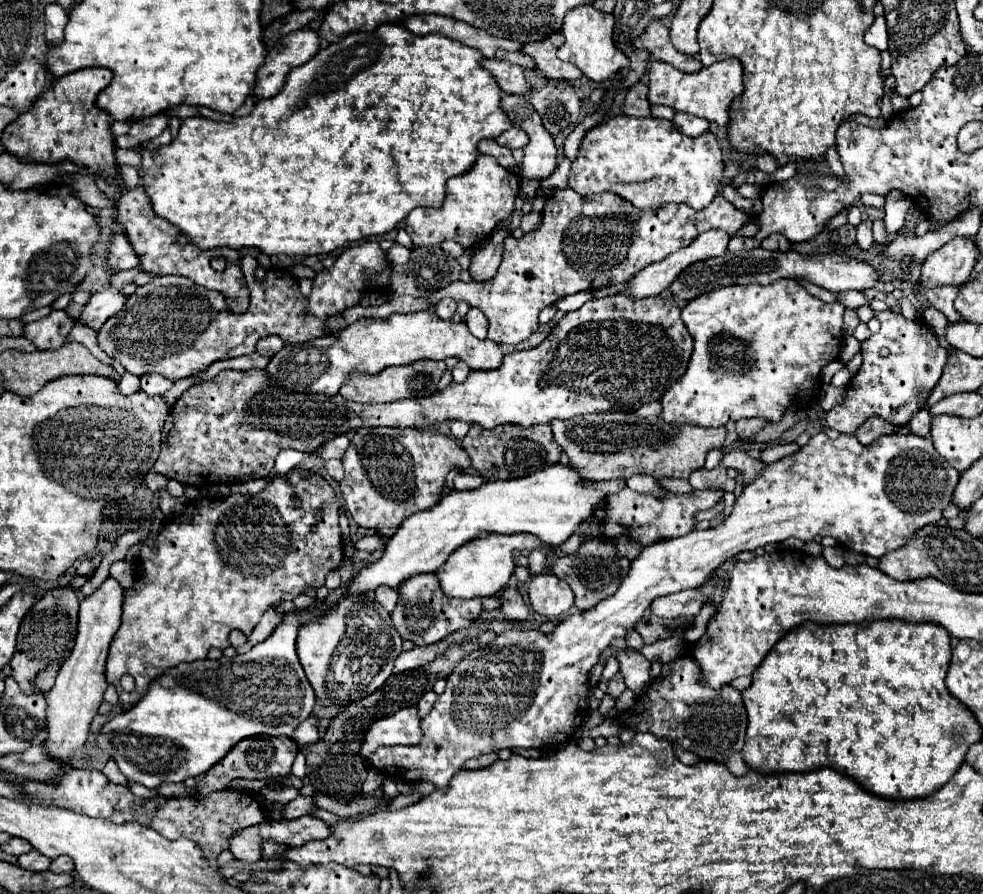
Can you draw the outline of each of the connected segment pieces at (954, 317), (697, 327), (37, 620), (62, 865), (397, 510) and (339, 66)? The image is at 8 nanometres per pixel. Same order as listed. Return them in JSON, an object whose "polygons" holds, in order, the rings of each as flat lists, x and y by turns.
{"polygons":[[[919,286,919,290,925,294,925,298,929,300,929,304,933,308,937,308,941,314,945,314,947,322,959,322,961,314,953,308,953,300,957,296,957,286,941,286,941,288,923,288]],[[777,280,773,284,767,284,767,286,761,286,761,284,747,284,747,286,729,286,729,288,721,288,721,290,713,290,701,298,693,298,693,302,687,302,687,306,683,308,681,312,681,320,683,324,687,326,689,334,693,336,695,340,695,348,693,348,693,354,691,354,691,360,689,360,689,366,685,370,685,374,679,378,679,382,675,382,661,398,661,404,663,404,663,412,661,412,661,418,665,422,671,422,675,426,679,426,681,422,689,422,689,424,695,424,695,426,725,426,729,420,737,422,741,418,761,418,765,422,781,422,785,410,791,406,791,404,809,404,811,400,817,398,815,394,815,386,817,386,817,380,821,378,821,368,833,360,839,358,839,352,841,352,841,330,843,330,843,312,845,308,841,304,825,304,821,300,817,300,815,296,807,294,801,284,797,284,797,280]],[[55,588,39,598,27,616,21,622,17,636,17,650,11,660,13,678,19,684,21,692,47,694,53,688,55,676,73,650,77,634,77,612,79,612,79,594,73,588]],[[59,856,59,858,51,860,51,872,55,872,55,874,61,874,61,872,67,872,67,874,73,874,73,872,75,872,75,866,73,866,73,860,69,860,67,856]],[[361,428,349,438,351,444,343,456,345,478,339,484,341,496,357,526,371,528,387,540,405,518,441,500,445,478,453,468,463,472,471,464,467,452,435,428]],[[383,24,373,32,357,32,345,36,339,44,329,44,319,50,315,58,307,64,295,68,285,88,273,96,259,100,251,114,235,118,233,122,213,122,207,118,185,118,181,122,177,138,157,148,155,152,143,150,141,180,147,196,153,202,153,210,169,220,173,226,183,230,199,248,211,250,219,246,227,248,257,248,267,256,285,254,285,256,313,256,313,254,331,254,337,248,343,248,347,242,357,242,361,238,379,236,391,232,413,208,439,208,445,198,445,182,453,176,461,176,473,168,477,160,477,144,483,138,497,138,497,134,509,130,513,124,507,114,501,110,501,88,495,78,481,68,483,56,479,50,449,40,443,34,415,36,403,26]]]}

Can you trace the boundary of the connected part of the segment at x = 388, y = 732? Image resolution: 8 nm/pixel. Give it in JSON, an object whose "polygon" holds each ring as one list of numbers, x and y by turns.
{"polygon":[[407,706,371,722,361,742,361,758,369,758,379,746,393,746,393,744,417,744,421,742,421,728,419,728,419,710,417,706]]}

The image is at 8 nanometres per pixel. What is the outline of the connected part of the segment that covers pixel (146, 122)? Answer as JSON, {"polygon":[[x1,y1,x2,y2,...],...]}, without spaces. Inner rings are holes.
{"polygon":[[163,113,137,119,132,122,129,132,123,136,117,136,115,142,119,148,133,148,157,137,167,127,168,117]]}

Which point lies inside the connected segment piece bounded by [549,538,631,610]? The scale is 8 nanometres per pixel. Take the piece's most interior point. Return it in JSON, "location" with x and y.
{"location":[594,572]}

